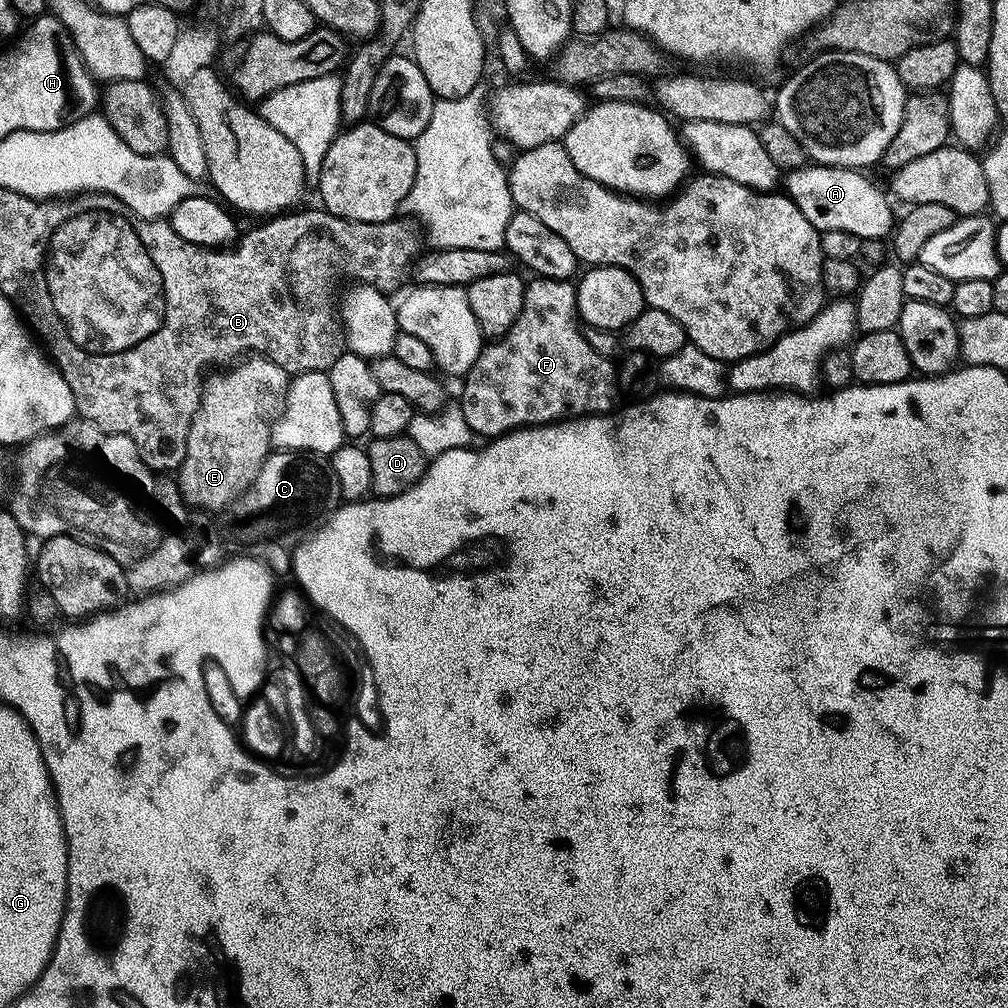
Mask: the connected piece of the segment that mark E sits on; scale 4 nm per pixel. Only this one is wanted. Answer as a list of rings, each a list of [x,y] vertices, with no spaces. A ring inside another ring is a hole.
[[[259,354],[249,355],[223,370],[213,371],[205,379],[204,392],[200,395],[200,405],[186,442],[186,458],[178,469],[180,492],[193,509],[232,506],[248,491],[262,470],[264,459],[273,451],[272,428],[284,409],[289,383],[289,372],[282,370],[282,366],[270,357]]]

